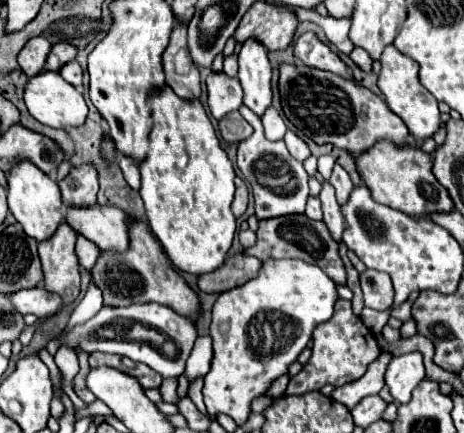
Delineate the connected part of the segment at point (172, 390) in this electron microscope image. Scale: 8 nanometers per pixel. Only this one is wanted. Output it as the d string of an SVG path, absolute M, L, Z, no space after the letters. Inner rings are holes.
M172 377L172 379L164 379L162 385L160 385L160 393L162 393L162 399L168 401L168 403L178 403L180 401L180 395L178 395L178 379Z

